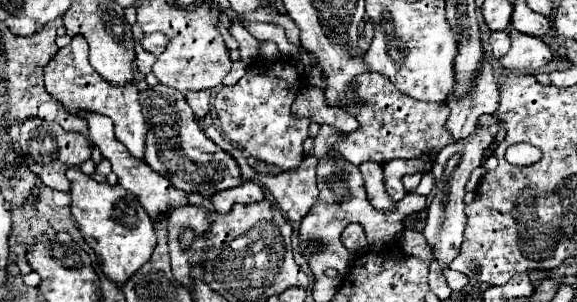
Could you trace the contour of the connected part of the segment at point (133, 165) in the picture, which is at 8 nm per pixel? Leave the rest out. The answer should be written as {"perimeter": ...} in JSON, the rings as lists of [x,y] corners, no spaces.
{"perimeter":[[[84,113],[84,117],[88,121],[88,131],[90,131],[92,143],[100,149],[102,157],[106,157],[112,163],[112,171],[118,175],[118,183],[138,197],[138,201],[142,203],[142,207],[148,211],[148,215],[152,219],[156,219],[160,213],[168,213],[172,207],[180,207],[180,205],[188,203],[186,193],[182,193],[180,189],[174,189],[174,185],[170,185],[170,181],[166,181],[166,177],[154,173],[154,169],[150,169],[150,165],[146,165],[144,159],[134,159],[134,155],[128,153],[128,149],[116,139],[110,117],[100,115],[100,113]]]}

